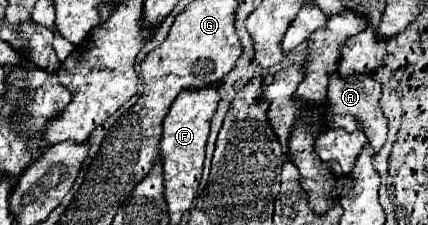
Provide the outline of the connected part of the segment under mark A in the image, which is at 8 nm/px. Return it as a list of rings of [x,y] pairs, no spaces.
[[[334,72],[328,78],[328,102],[324,102],[324,112],[322,112],[322,126],[324,130],[330,128],[344,128],[348,132],[354,130],[362,130],[366,132],[370,144],[374,146],[374,150],[378,152],[382,148],[382,144],[386,142],[386,118],[378,106],[378,98],[380,98],[380,82],[376,82],[374,76],[364,76],[360,72],[352,74],[352,76],[340,76],[340,72]]]

